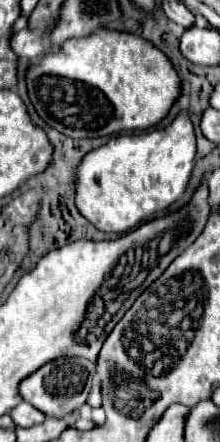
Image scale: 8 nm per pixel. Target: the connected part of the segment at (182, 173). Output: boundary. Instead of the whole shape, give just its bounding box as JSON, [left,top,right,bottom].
[75,112,195,234]

